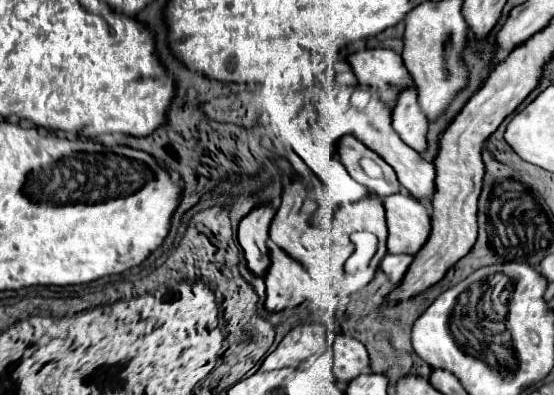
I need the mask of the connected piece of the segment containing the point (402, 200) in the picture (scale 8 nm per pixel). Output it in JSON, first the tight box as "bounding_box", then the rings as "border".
{"bounding_box":[382,194,430,254],"border":[[[408,194],[382,198],[388,224],[388,252],[416,254],[430,234],[430,214],[424,204]]]}

